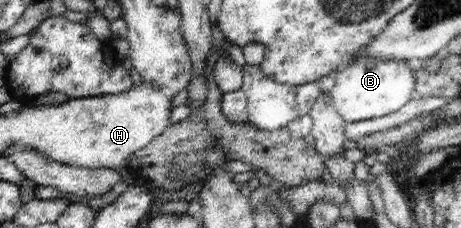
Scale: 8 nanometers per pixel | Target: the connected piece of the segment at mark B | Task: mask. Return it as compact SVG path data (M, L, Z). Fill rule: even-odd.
M360 58L353 64L344 67L334 75L336 84L329 91L333 106L345 122L366 121L375 117L384 117L404 107L415 95L415 72L408 66L408 61L402 59L386 58Z

